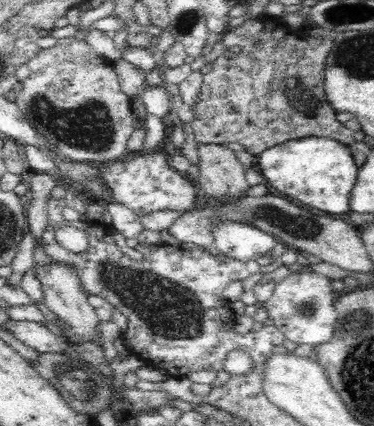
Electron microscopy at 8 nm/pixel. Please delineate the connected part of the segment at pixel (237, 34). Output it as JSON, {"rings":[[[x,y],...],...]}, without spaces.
{"rings":[[[260,16],[256,18],[246,19],[240,26],[235,27],[232,31],[225,32],[221,40],[223,48],[238,48],[238,52],[232,52],[231,49],[224,51],[221,56],[214,60],[212,70],[208,74],[203,75],[202,90],[200,92],[200,104],[194,106],[194,116],[192,116],[191,126],[194,129],[195,140],[198,144],[224,144],[239,143],[243,145],[254,158],[266,148],[272,148],[276,144],[283,144],[288,140],[302,139],[306,136],[318,136],[320,138],[332,139],[340,144],[350,146],[354,144],[353,132],[346,129],[346,126],[337,120],[337,112],[331,108],[328,103],[325,84],[324,72],[326,68],[326,57],[330,54],[330,49],[334,46],[334,41],[330,37],[299,37],[296,30],[291,30],[282,21],[281,17]]]}

